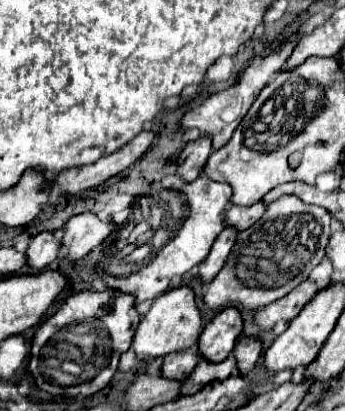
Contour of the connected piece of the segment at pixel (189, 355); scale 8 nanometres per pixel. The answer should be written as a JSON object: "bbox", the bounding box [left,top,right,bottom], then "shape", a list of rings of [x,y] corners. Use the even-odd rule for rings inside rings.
{"bbox":[162,349,202,379],"shape":[[[196,349],[190,351],[176,351],[166,355],[164,365],[162,365],[162,373],[164,377],[176,377],[176,379],[186,379],[194,367],[202,361],[202,353]]]}

